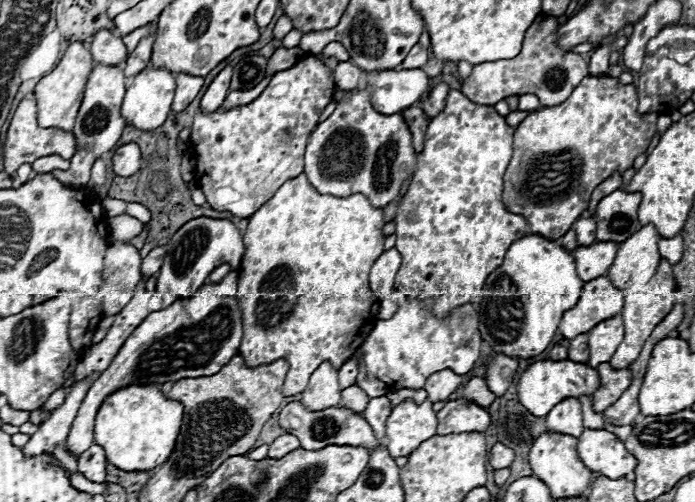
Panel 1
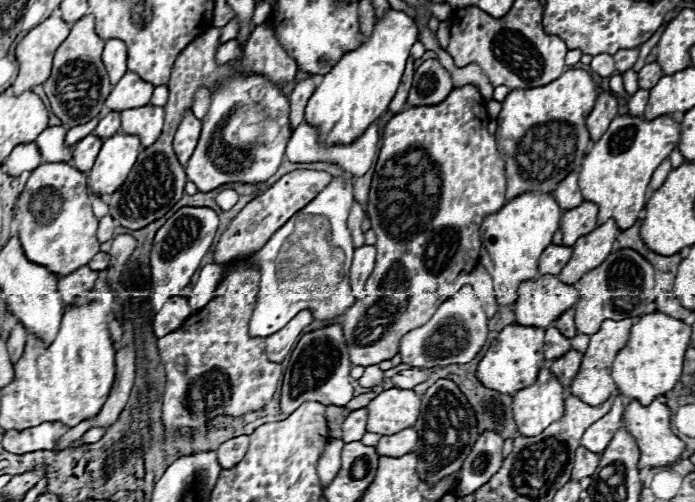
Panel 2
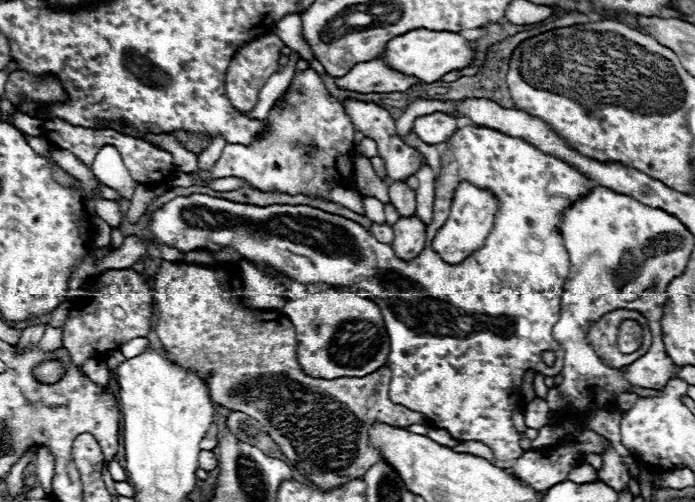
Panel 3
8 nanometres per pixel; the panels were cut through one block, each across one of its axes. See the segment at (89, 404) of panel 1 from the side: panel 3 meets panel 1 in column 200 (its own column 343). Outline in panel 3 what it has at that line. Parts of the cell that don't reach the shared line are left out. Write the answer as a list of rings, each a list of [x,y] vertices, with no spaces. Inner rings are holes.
[[[330,290],[324,294],[306,294],[302,300],[290,300],[284,314],[292,320],[298,334],[298,362],[304,374],[312,378],[342,378],[376,372],[388,362],[390,338],[380,308],[372,298],[350,290]]]

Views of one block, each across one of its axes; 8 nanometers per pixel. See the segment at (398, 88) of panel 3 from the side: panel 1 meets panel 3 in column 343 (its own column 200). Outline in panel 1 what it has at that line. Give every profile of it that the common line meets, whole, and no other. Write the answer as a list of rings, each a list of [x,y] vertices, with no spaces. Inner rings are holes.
[[[176,74],[176,92],[174,92],[174,102],[172,102],[172,112],[184,110],[194,96],[200,92],[204,84],[202,76],[190,76],[190,74]]]

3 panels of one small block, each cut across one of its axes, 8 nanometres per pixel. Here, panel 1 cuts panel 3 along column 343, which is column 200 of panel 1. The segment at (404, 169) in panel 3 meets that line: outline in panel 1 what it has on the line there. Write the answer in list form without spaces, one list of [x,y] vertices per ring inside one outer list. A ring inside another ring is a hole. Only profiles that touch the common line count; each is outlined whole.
[[[228,64],[214,80],[212,84],[208,86],[206,94],[202,96],[202,110],[216,110],[218,106],[222,106],[226,94],[228,94],[228,88],[230,88],[230,78],[232,78],[232,66]]]

